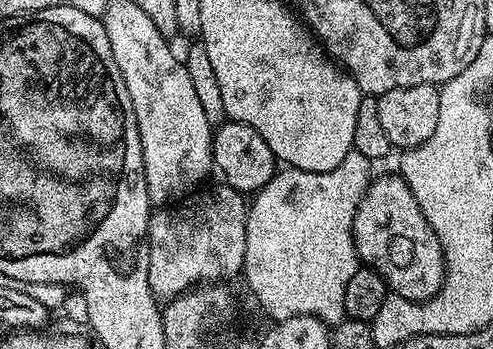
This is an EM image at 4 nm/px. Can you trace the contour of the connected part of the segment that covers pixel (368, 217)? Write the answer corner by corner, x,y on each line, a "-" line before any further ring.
399,172
384,173
373,176
368,190
362,195
362,203
358,203
358,211
354,215
352,228
356,256
367,268
377,269
395,296
411,301
429,301
444,282
444,252
438,235
434,235
434,227
426,223
426,215
422,215
422,207
418,207
418,199
414,199
414,191
400,176

